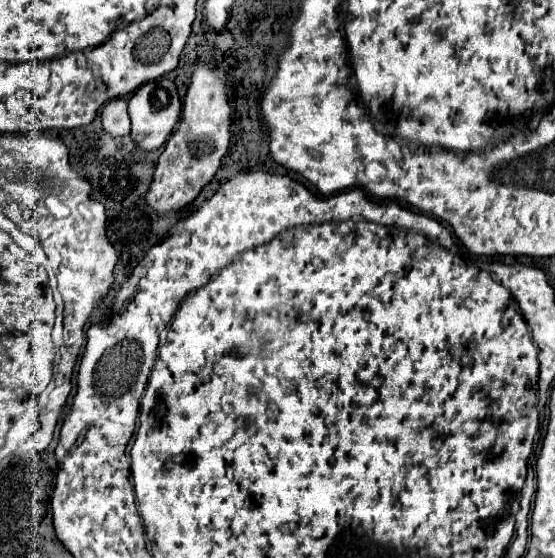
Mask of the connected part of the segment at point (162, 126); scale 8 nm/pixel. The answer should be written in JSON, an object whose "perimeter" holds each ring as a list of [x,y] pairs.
{"perimeter":[[[162,77],[150,83],[144,83],[142,87],[136,89],[136,93],[128,101],[128,115],[132,121],[130,137],[134,139],[136,147],[142,151],[156,151],[164,145],[168,135],[172,133],[174,125],[180,121],[180,111],[182,111],[182,101],[178,97],[176,85]]]}

